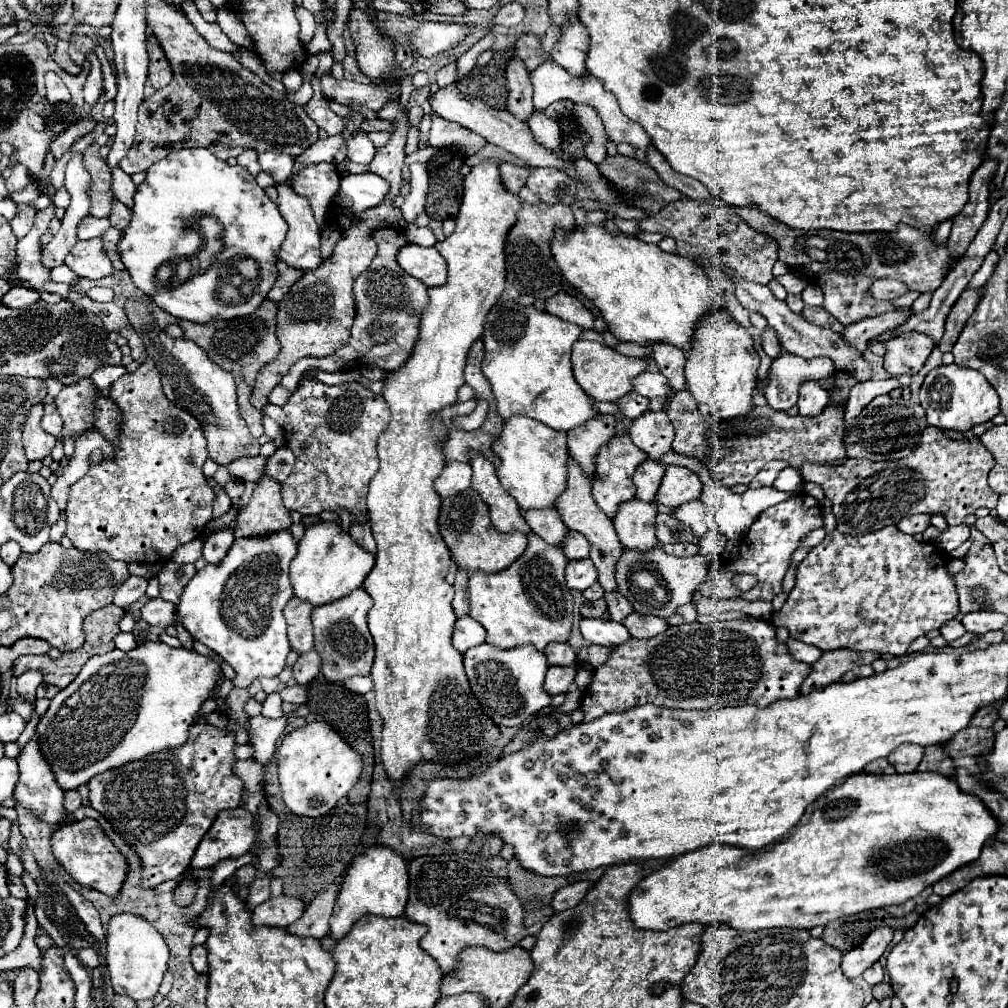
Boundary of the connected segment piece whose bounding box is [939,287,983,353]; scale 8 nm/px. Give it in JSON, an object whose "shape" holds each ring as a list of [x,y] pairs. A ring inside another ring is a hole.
{"shape":[[[979,287],[979,289],[965,289],[965,291],[961,293],[961,297],[957,299],[957,303],[953,305],[953,309],[951,309],[951,313],[949,313],[949,317],[947,317],[947,323],[945,323],[945,335],[943,335],[943,339],[939,341],[939,349],[941,349],[943,353],[947,353],[947,351],[953,349],[959,333],[963,331],[965,321],[971,317],[971,313],[975,311],[975,307],[979,305],[979,301],[981,301],[979,297],[981,297],[981,295],[983,295],[981,287]]]}

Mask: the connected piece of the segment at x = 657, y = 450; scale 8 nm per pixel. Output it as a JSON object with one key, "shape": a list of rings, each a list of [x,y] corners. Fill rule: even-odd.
{"shape":[[[647,411],[639,419],[635,419],[629,427],[631,441],[647,453],[649,461],[661,463],[661,457],[671,451],[673,443],[673,427],[669,417],[663,411]]]}

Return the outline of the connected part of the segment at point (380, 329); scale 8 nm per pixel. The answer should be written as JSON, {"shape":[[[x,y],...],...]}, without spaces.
{"shape":[[[383,227],[373,233],[373,239],[377,243],[377,255],[369,269],[355,281],[353,285],[353,297],[355,297],[355,321],[351,327],[351,339],[347,347],[339,349],[331,357],[317,359],[317,357],[305,357],[297,361],[289,373],[281,379],[281,387],[287,391],[297,389],[299,377],[309,371],[309,369],[321,369],[329,373],[337,371],[347,371],[347,369],[357,369],[357,367],[379,367],[379,369],[399,369],[403,367],[405,361],[411,357],[417,339],[419,339],[419,321],[429,305],[429,295],[427,287],[419,283],[419,279],[407,275],[399,263],[397,263],[397,253],[403,245],[407,245],[407,237],[403,229],[399,227]]]}

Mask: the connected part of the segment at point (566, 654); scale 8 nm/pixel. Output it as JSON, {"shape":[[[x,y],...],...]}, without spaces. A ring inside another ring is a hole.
{"shape":[[[553,643],[553,645],[547,645],[547,649],[543,653],[545,653],[549,665],[573,667],[577,663],[575,653],[573,653],[573,649],[571,649],[569,643]]]}

